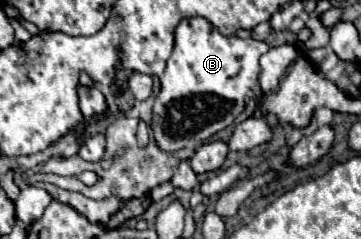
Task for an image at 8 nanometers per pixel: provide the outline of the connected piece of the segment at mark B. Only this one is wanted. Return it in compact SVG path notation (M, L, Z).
M191 17L183 19L175 29L175 45L173 53L167 61L165 73L161 75L161 89L155 97L153 105L153 119L151 129L155 143L161 151L173 153L183 147L195 145L199 141L211 139L215 133L227 129L237 115L245 109L245 103L255 95L255 89L259 85L259 57L267 53L269 47L263 41L255 39L239 39L239 37L223 37L207 19L203 17Z

